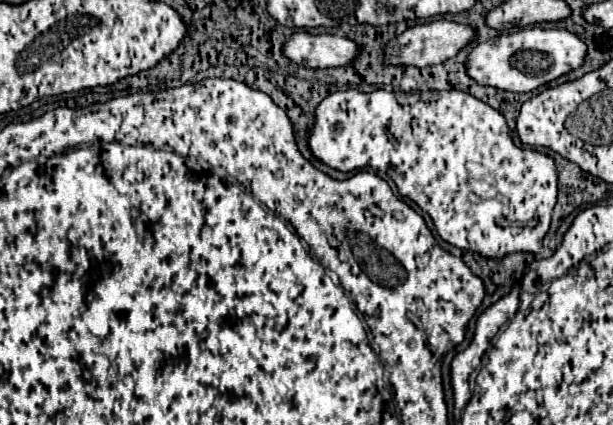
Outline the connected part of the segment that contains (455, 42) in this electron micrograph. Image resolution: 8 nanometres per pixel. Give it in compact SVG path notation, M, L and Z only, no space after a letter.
M432 21L422 23L406 29L402 35L392 39L386 45L386 59L392 65L416 65L416 67L428 67L436 63L444 63L450 57L456 57L460 49L464 49L468 43L476 39L476 29L470 25L454 23L454 21Z

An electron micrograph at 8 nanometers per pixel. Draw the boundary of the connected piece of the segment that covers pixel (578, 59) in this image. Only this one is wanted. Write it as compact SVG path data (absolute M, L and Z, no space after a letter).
M530 27L518 33L500 35L494 41L476 45L476 49L468 55L466 71L480 85L490 85L496 89L512 91L512 93L526 93L574 69L580 69L584 59L586 59L586 43L574 33L562 31L562 29Z

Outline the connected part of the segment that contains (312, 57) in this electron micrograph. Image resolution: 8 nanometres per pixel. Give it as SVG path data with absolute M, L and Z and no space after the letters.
M294 33L284 45L284 55L310 69L328 69L350 65L358 57L360 49L360 45L344 35Z

